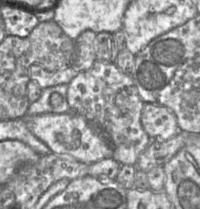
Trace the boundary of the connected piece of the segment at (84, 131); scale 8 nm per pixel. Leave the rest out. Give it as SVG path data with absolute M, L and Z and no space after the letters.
M73 111L62 114L25 115L23 119L26 121L30 131L44 142L53 153L69 155L87 165L113 156L113 149L106 134L90 123L84 116Z

